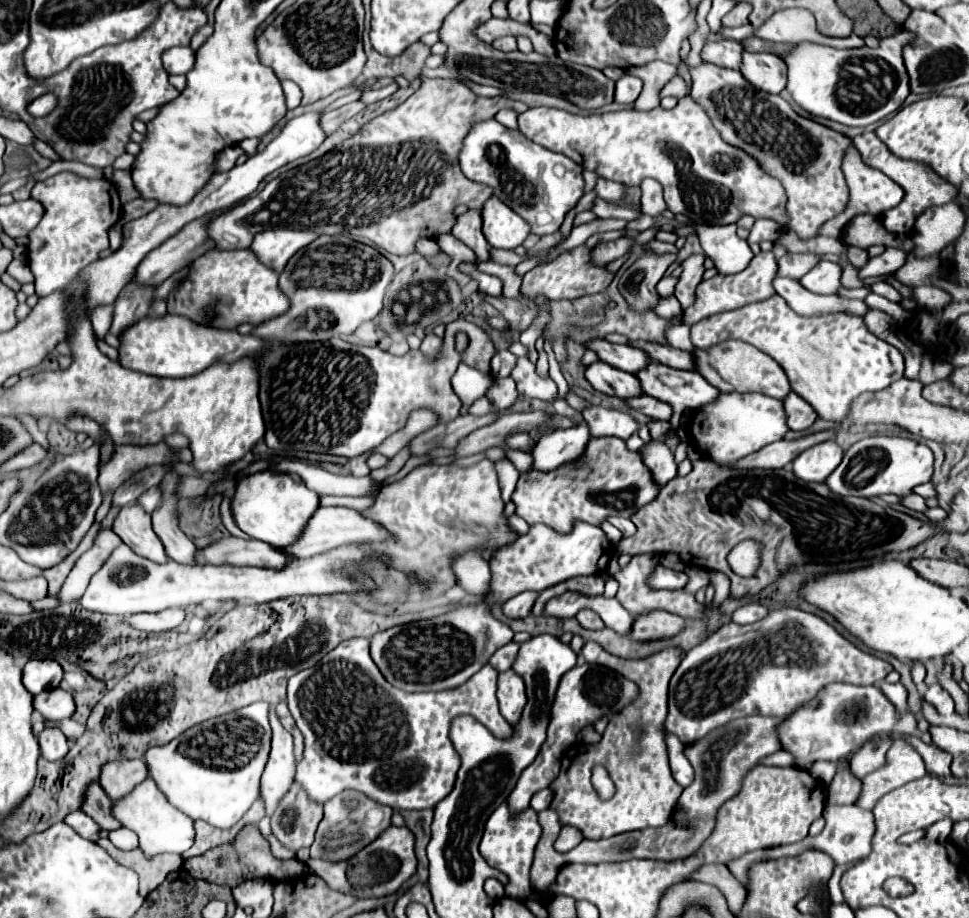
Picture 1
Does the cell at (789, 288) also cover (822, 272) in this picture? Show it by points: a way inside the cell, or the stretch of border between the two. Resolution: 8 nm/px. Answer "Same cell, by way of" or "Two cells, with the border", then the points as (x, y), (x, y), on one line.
Two cells, with the border (798, 280), (798, 282), (805, 289), (808, 289), (813, 293), (818, 293), (821, 295), (836, 294)

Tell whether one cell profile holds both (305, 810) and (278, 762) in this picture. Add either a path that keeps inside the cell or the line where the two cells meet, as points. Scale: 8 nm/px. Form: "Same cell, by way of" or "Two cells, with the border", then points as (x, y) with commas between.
Two cells, with the border (270, 818), (273, 817), (280, 800), (289, 793), (295, 781)

